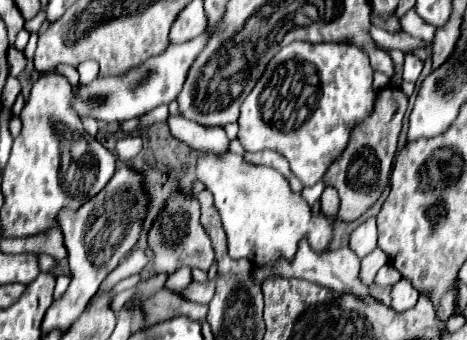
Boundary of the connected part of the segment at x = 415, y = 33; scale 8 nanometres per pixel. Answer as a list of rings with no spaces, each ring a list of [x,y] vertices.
[[[414,7],[400,18],[400,24],[402,30],[413,37],[424,40],[425,42],[431,42],[434,39],[436,27],[424,22],[416,14]]]

